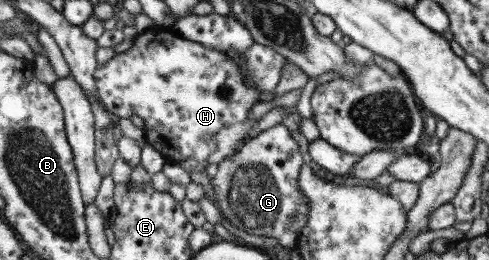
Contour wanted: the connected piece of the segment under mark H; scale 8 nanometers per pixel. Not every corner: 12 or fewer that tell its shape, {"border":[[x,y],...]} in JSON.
{"border":[[153,25],[96,72],[167,162],[238,153],[260,91],[239,60]]}

